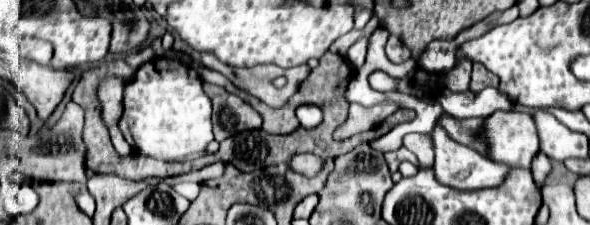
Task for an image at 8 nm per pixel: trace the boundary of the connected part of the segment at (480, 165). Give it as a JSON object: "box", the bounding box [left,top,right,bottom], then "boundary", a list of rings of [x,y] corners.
{"box":[433,124,509,190],"boundary":[[[439,124],[433,130],[433,140],[435,140],[435,166],[433,166],[433,170],[435,170],[435,178],[443,186],[451,186],[455,190],[493,188],[493,186],[499,186],[509,172],[509,166],[493,162],[489,158],[483,158],[477,150],[451,140],[451,136]]]}

